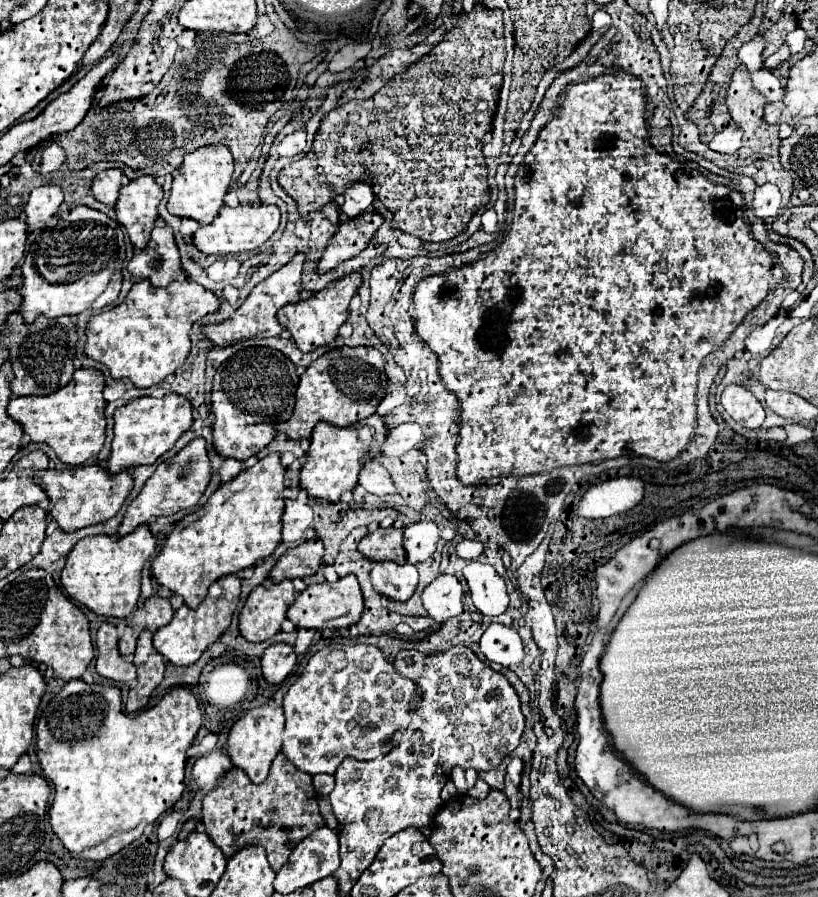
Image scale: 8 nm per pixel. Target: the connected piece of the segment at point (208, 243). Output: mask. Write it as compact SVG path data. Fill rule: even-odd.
M242 204L242 206L236 206L236 208L222 206L214 222L202 224L194 232L192 242L204 254L246 252L246 250L254 250L260 244L264 244L276 232L278 224L280 224L280 210L276 206L266 206L266 204L258 204L258 206Z

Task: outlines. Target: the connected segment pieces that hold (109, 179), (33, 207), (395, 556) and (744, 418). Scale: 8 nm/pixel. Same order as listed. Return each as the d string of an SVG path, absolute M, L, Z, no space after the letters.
M112 168L112 170L104 170L98 172L94 182L92 182L92 196L106 204L106 206L114 206L118 200L118 190L120 190L120 180L122 180L122 172Z
M40 186L30 192L26 212L28 230L44 228L48 218L52 218L62 204L62 190L58 186Z
M378 528L376 532L364 536L358 542L358 550L374 562L384 562L384 560L392 560L396 564L404 564L406 562L406 550L402 548L402 528Z
M738 384L726 386L722 392L722 406L736 422L742 422L750 430L760 428L764 422L762 404L744 386L738 386Z

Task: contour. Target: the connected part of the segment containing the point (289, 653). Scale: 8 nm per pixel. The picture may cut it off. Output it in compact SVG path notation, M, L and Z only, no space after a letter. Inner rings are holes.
M272 644L262 656L262 674L270 684L280 684L294 668L296 654L288 644Z

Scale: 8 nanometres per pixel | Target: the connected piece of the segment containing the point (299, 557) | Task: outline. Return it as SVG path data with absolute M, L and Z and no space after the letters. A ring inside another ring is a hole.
M318 538L302 542L300 546L290 548L286 554L282 554L282 558L270 572L270 580L276 584L286 578L294 580L314 576L320 568L322 556L324 556L324 544Z

